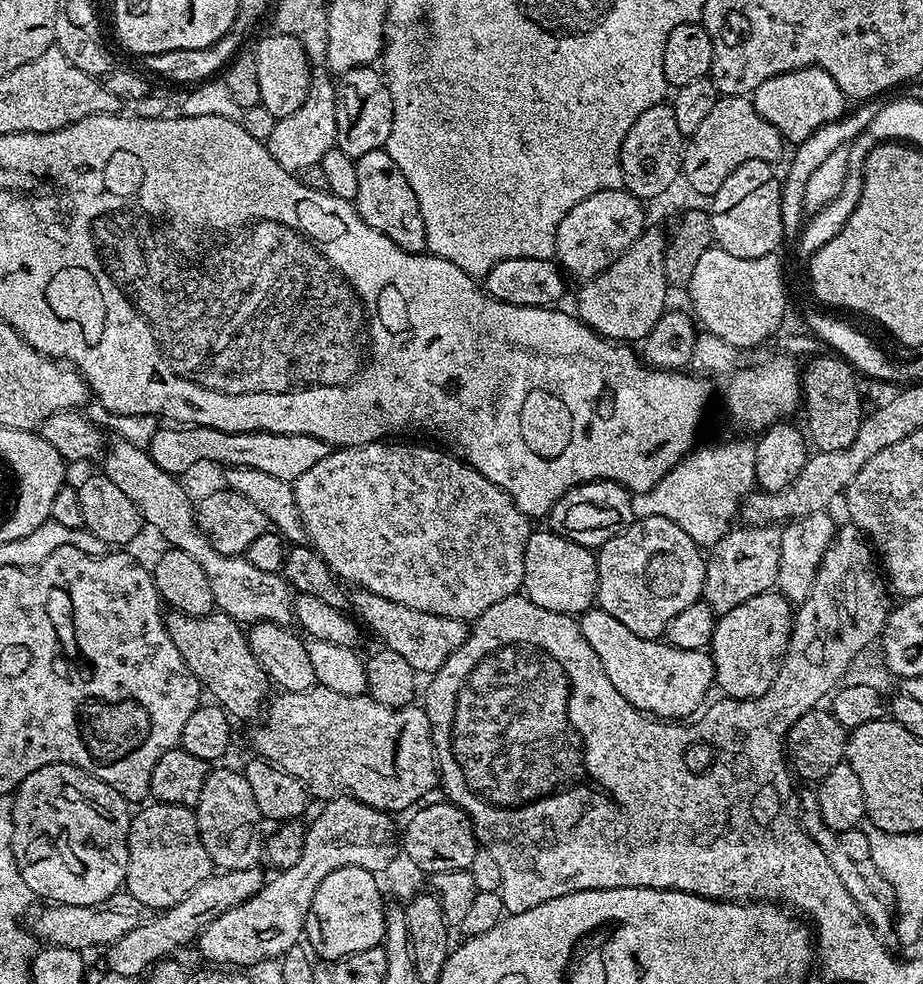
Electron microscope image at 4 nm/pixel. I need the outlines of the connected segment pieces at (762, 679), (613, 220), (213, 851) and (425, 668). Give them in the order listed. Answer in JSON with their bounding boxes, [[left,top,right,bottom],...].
[[710,590,793,700],[555,186,646,282],[194,766,266,872],[350,588,470,674]]

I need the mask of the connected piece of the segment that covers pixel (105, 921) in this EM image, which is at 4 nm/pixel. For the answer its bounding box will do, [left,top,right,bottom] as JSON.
[34,890,150,950]

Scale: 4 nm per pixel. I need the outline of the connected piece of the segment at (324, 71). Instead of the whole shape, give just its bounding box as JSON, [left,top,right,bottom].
[266,19,338,174]

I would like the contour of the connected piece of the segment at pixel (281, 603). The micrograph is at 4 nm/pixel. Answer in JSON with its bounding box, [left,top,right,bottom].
[103,438,293,626]

